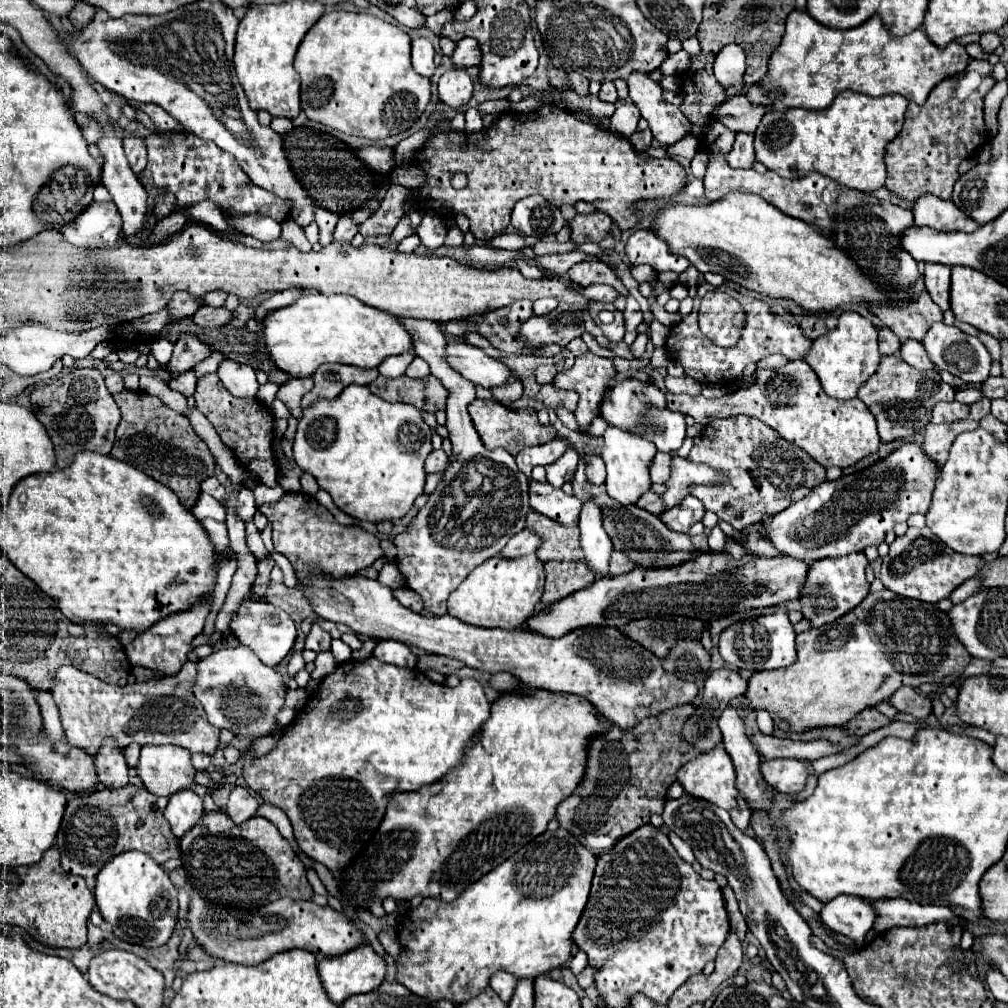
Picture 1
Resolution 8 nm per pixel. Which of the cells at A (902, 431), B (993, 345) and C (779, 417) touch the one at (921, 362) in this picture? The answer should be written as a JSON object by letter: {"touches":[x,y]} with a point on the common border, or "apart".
{"A":{"touches":[912,366]},"B":"apart","C":"apart"}

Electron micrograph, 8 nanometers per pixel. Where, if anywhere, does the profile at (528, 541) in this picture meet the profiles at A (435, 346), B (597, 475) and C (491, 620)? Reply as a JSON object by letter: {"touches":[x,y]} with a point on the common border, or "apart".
{"A":{"touches":[511,537]},"B":"apart","C":{"touches":[516,557]}}

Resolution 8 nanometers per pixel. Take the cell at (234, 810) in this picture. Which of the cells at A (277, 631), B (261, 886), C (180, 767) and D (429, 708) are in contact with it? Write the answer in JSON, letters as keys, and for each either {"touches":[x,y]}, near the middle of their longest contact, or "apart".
{"A":"apart","B":{"touches":[233,821]},"C":"apart","D":{"touches":[254,793]}}

